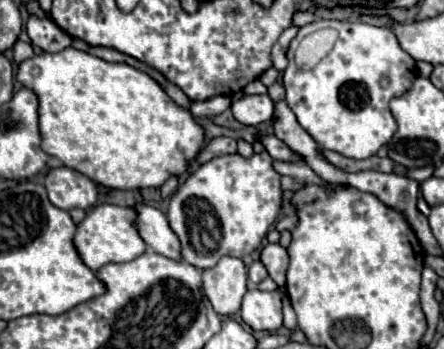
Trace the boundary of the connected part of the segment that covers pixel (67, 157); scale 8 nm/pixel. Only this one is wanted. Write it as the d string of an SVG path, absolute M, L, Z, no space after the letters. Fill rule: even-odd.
M68 47L60 53L40 53L40 55L34 55L32 59L26 59L24 63L20 63L18 67L18 75L16 79L32 89L36 95L38 95L38 101L40 101L40 107L38 107L38 115L40 115L40 133L42 133L42 149L56 157L60 163L72 167L72 169L78 169L80 173L84 173L86 177L90 177L96 185L102 185L102 187L108 187L108 189L118 189L118 191L130 191L130 189L156 189L156 187L162 187L164 181L168 181L170 177L180 177L186 169L188 169L188 163L196 159L196 155L202 151L204 147L204 127L198 123L198 119L184 107L176 105L168 95L166 91L150 77L146 75L144 71L138 71L126 63L108 63L108 61L102 61L90 53L84 53L84 51L78 51L74 47Z

